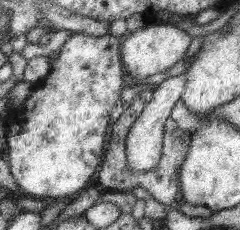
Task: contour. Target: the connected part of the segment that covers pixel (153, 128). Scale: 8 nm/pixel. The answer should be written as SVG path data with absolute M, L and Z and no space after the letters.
M185 75L169 77L159 87L153 90L153 99L143 108L143 111L129 130L125 138L127 145L128 165L136 172L146 172L158 166L159 158L163 149L163 136L166 131L165 121L172 114L176 103L182 99L182 91L187 83Z

